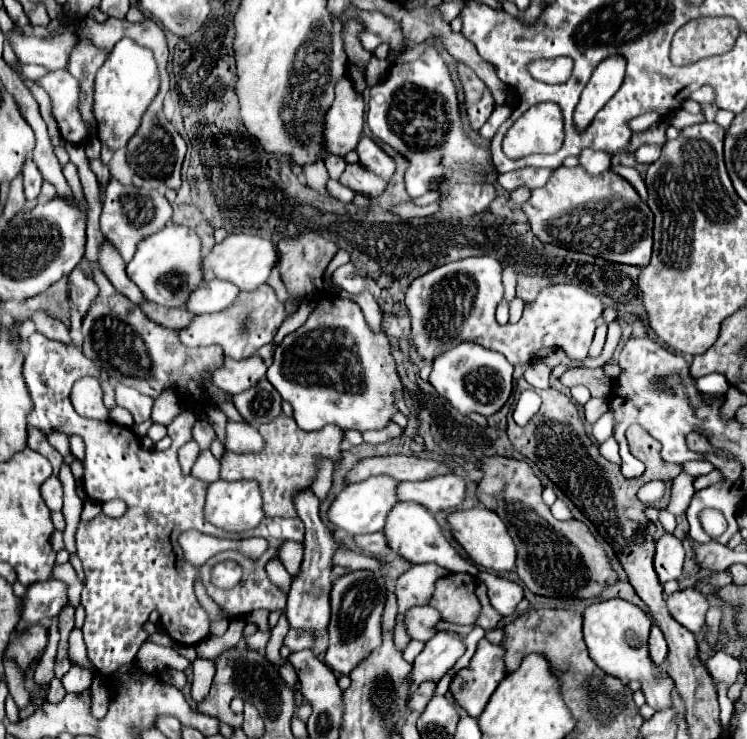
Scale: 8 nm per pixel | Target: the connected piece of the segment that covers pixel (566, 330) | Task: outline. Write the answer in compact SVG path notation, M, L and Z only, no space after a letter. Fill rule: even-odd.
M475 256L443 264L413 280L405 294L405 304L409 308L413 344L419 356L423 360L433 360L437 354L461 342L475 342L501 352L515 366L529 362L539 348L545 347L565 350L571 358L587 358L597 322L605 308L601 298L581 286L553 284L543 288L533 304L525 304L517 324L499 326L495 308L504 297L502 271L503 264L493 256Z

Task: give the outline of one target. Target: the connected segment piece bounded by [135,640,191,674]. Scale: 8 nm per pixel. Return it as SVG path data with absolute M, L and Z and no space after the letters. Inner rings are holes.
M145 642L141 646L141 650L137 652L137 658L135 658L135 664L141 668L141 670L147 670L149 674L159 674L161 672L161 666L169 666L169 668L177 668L181 672L187 672L191 668L191 662L173 652L173 648L165 648L165 646L159 646L155 642Z

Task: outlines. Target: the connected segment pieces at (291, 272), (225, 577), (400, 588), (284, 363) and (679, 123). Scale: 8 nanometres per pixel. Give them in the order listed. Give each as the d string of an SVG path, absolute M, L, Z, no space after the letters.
M305 232L305 234L299 234L295 238L283 238L277 248L281 248L281 260L279 260L279 272L281 272L281 278L287 286L287 290L297 298L301 300L303 296L307 294L313 294L317 290L323 288L323 274L325 274L325 268L329 266L329 262L333 260L333 256L337 254L337 244L327 240L325 236L321 234L315 234L315 232Z
M221 562L211 568L211 582L221 590L231 590L241 580L241 568L235 562Z
M415 564L397 578L397 582L395 582L395 594L397 594L397 604L399 604L397 632L395 632L397 648L403 650L409 642L409 636L405 634L405 628L401 626L405 610L409 610L409 606L427 604L429 596L433 594L435 580L445 576L447 572L449 570L445 570L445 568L437 568L437 564Z
M323 296L317 300L315 310L307 322L285 336L281 346L273 354L273 364L267 370L267 380L273 388L293 406L293 418L303 430L319 430L327 424L335 424L341 430L381 430L397 412L393 392L401 388L395 358L389 352L389 340L385 334L373 334L363 318L357 302L341 296Z
M679 110L675 116L673 116L673 126L675 128L685 128L685 126L693 126L693 124L699 124L699 122L703 122L705 120L705 116L703 114L689 114L689 112L685 112L685 110Z

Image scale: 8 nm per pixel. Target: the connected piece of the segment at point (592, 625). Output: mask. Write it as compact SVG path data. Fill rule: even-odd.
M605 600L591 604L583 614L583 634L589 648L591 660L609 676L619 678L627 685L633 680L641 682L641 690L647 698L647 704L655 710L667 708L671 704L671 690L675 688L673 678L657 666L649 656L649 630L651 620L649 616L631 602L625 600Z

